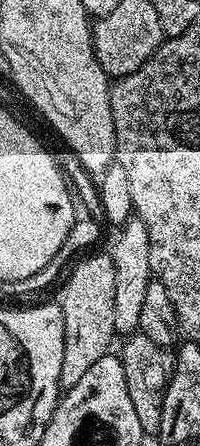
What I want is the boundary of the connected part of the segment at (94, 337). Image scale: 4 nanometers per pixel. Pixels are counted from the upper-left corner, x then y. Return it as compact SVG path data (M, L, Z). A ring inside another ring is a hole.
M91 252L73 262L61 282L62 294L56 297L64 315L64 363L60 367L63 390L71 389L90 370L92 363L96 363L96 359L111 352L110 344L116 340L116 267L109 252L98 252Z

